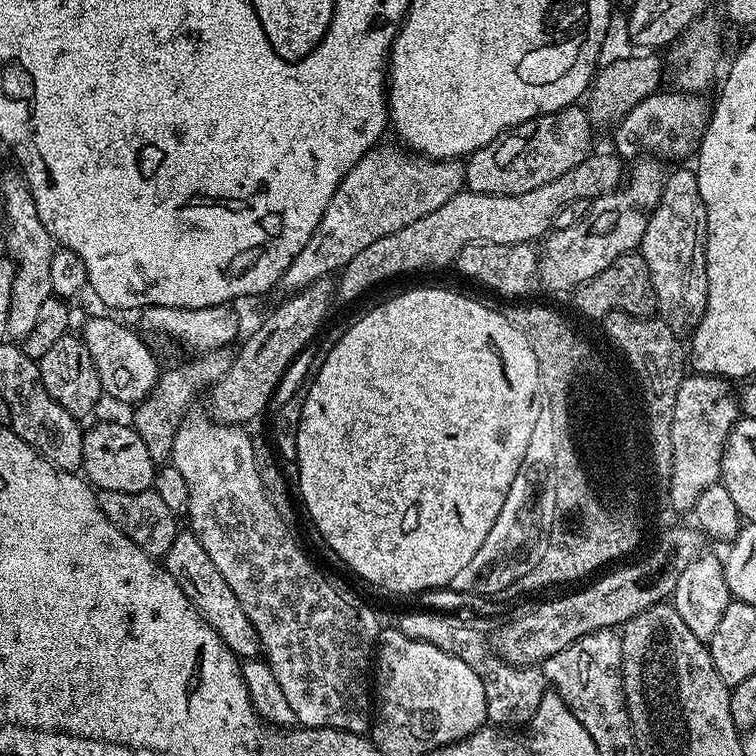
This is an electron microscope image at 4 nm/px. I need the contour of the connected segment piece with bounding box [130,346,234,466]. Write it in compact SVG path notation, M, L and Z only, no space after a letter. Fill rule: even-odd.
M227 346L212 351L201 351L195 357L197 360L188 360L185 364L178 365L177 368L166 369L165 367L159 375L159 383L155 391L147 399L135 405L136 413L130 418L130 424L146 442L146 448L155 465L160 466L171 461L174 438L178 434L181 422L185 416L189 415L191 409L188 407L192 404L192 392L198 391L199 388L208 390L216 385L230 370L233 355L233 349Z

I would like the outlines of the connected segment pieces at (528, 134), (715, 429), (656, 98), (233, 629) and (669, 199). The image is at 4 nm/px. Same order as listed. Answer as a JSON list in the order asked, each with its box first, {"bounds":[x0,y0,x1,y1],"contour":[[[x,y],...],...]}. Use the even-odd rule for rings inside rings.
[{"bounds":[464,106,594,196],"contour":[[[580,106],[563,108],[535,116],[533,120],[498,133],[486,146],[467,157],[464,164],[464,183],[467,191],[495,196],[526,194],[537,186],[554,182],[566,170],[574,170],[593,151],[594,125],[585,109]]]},{"bounds":[666,374,738,513],"contour":[[[703,374],[685,375],[682,386],[678,386],[678,398],[674,402],[672,419],[672,477],[666,482],[668,500],[680,512],[691,513],[696,505],[698,494],[717,483],[720,478],[720,460],[724,456],[724,444],[730,430],[738,419],[737,397],[727,379],[723,376],[705,376]]]},{"bounds":[611,90,713,162],"contour":[[[658,90],[642,98],[638,106],[630,109],[621,120],[615,121],[611,145],[615,155],[628,158],[633,155],[632,148],[637,148],[637,153],[654,156],[665,162],[684,162],[687,156],[688,159],[695,157],[712,117],[713,101],[707,100],[709,97],[699,92],[664,91]]]},{"bounds":[162,530,261,658],"contour":[[[190,530],[177,531],[174,546],[170,546],[167,555],[162,558],[163,567],[169,577],[175,580],[177,588],[182,590],[185,601],[191,604],[200,618],[208,623],[208,627],[216,631],[222,638],[225,649],[236,658],[256,658],[261,655],[260,639],[250,626],[250,618],[246,618],[246,610],[238,606],[238,598],[234,598],[234,590],[230,590],[226,578],[218,571],[218,566],[210,562],[210,554],[202,547],[202,542]]]},{"bounds":[638,166,708,334],"contour":[[[688,166],[677,167],[680,168],[677,172],[669,171],[665,175],[662,198],[654,214],[650,214],[650,222],[646,222],[646,234],[642,234],[638,249],[648,267],[659,319],[677,334],[695,332],[708,301],[704,245],[708,241],[706,206],[698,190],[695,171],[684,167]]]}]

